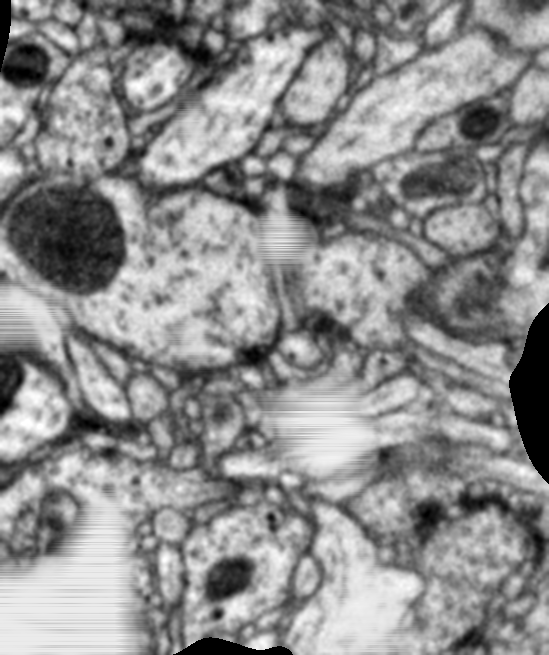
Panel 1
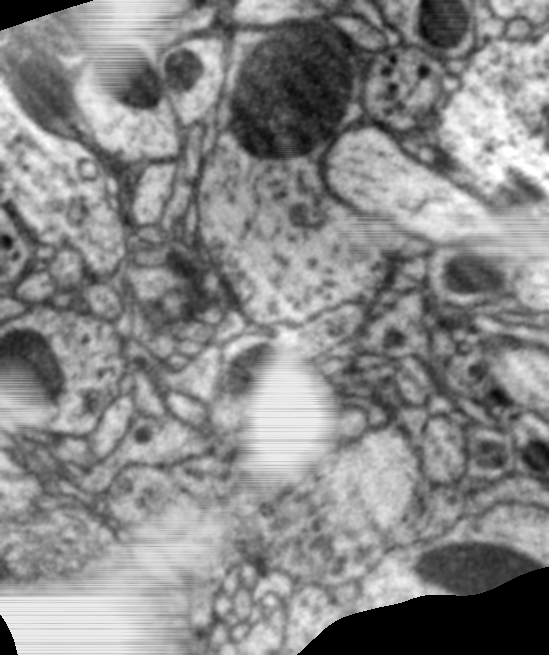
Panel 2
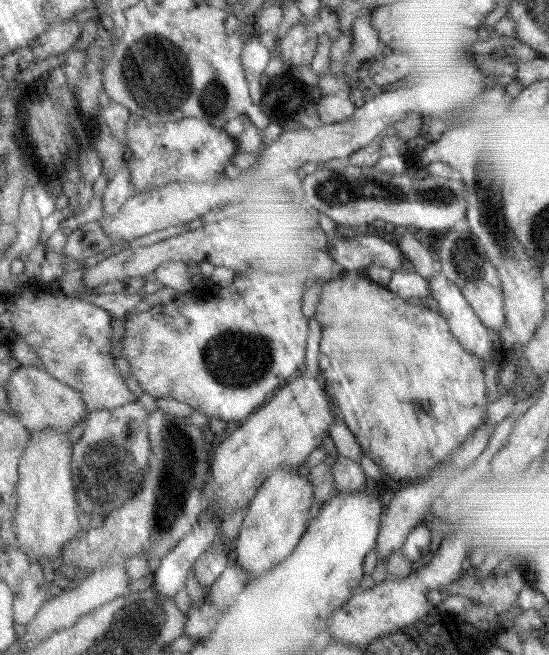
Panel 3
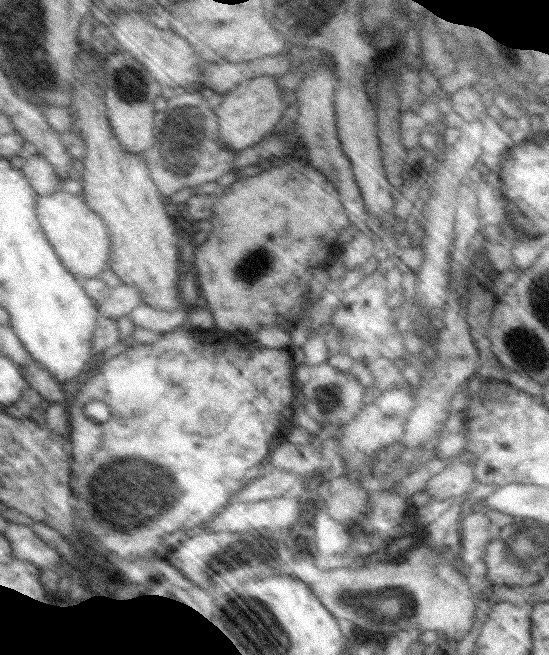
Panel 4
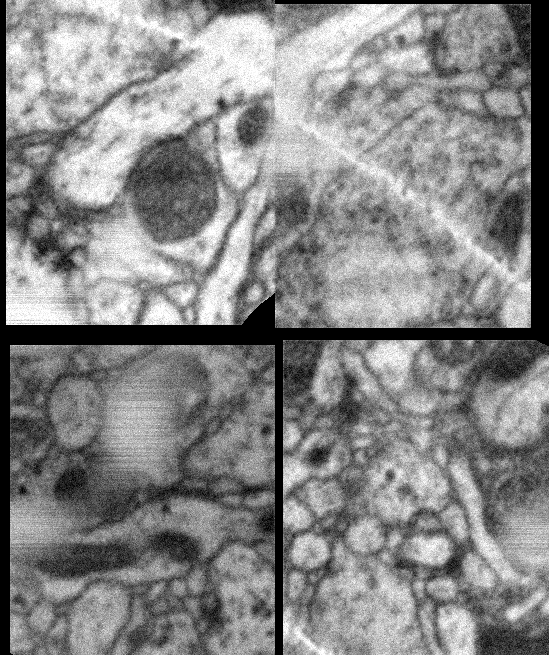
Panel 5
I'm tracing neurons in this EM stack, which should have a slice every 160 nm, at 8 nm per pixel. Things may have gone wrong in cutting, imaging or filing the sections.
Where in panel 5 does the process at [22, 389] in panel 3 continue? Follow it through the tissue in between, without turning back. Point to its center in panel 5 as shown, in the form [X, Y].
[75, 407]

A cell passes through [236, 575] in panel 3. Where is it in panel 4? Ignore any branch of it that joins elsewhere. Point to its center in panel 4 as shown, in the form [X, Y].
[38, 172]

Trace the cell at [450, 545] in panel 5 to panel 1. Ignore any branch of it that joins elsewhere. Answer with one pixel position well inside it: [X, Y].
[170, 585]

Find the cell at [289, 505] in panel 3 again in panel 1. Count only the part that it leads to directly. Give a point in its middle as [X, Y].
[309, 99]

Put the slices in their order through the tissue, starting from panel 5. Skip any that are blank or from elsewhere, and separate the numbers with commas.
5, 2, 1, 4, 3

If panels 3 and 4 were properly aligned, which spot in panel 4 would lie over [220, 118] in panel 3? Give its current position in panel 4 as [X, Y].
[511, 357]

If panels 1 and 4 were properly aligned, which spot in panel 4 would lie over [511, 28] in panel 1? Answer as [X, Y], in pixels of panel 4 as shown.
[44, 17]

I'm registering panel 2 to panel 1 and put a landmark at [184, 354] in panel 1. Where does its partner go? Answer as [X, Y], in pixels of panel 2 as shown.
[219, 253]

